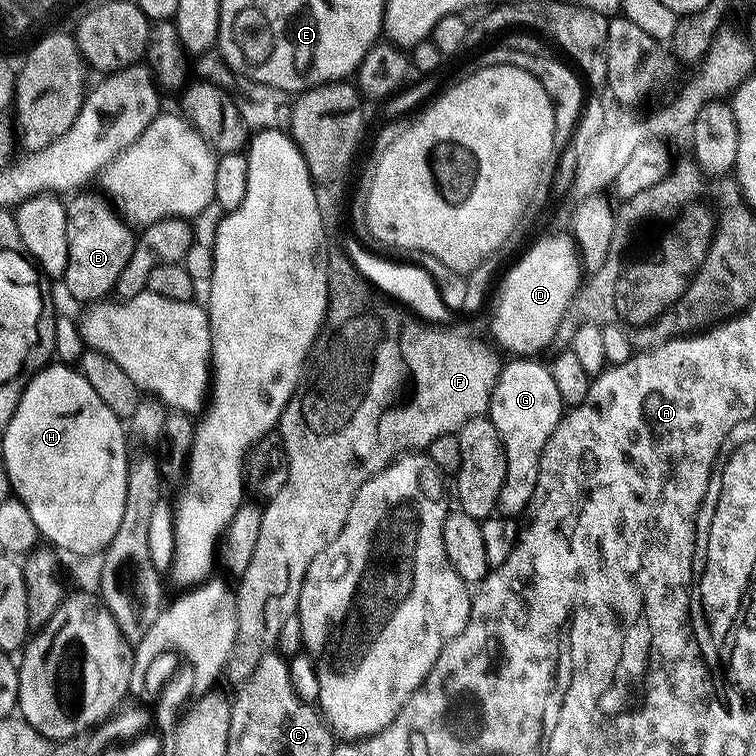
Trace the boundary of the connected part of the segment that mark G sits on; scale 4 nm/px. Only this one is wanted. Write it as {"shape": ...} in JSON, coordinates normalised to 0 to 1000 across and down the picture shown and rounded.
{"shape":[[[677,474],[663,485],[661,497],[651,517],[643,550],[651,556],[668,601],[668,635],[664,638],[660,676],[673,685],[683,685],[697,673],[701,659],[706,653],[706,643],[712,643],[712,622],[717,595],[722,595],[722,585],[728,585],[728,574],[738,563],[741,552],[749,544],[746,528],[738,521],[738,509],[733,505],[733,495],[724,480],[714,474]]]}

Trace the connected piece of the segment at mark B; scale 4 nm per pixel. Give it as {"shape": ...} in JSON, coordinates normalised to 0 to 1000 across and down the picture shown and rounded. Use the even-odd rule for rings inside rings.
{"shape":[[[104,259],[95,262],[102,265],[91,263],[87,270],[90,345],[82,374],[90,380],[90,386],[98,396],[132,399],[142,393],[138,392],[142,386],[147,388],[152,382],[161,356],[167,347],[172,347],[172,336],[180,324],[180,312],[176,303],[140,272],[139,276],[130,266]]]}

